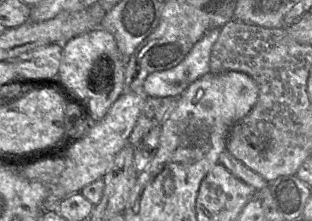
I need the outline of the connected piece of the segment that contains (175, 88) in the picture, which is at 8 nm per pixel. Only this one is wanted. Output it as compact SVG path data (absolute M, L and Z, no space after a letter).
M221 28L209 31L193 46L175 67L149 74L143 92L149 97L179 97L188 86L210 72L210 55Z

